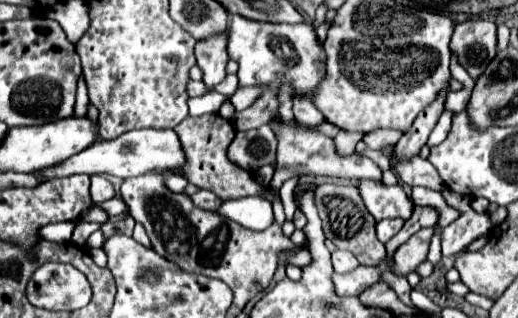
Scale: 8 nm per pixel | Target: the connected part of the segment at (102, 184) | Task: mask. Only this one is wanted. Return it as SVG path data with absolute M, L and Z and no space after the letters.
M91 176L91 200L93 204L101 204L115 196L115 188L103 176Z

